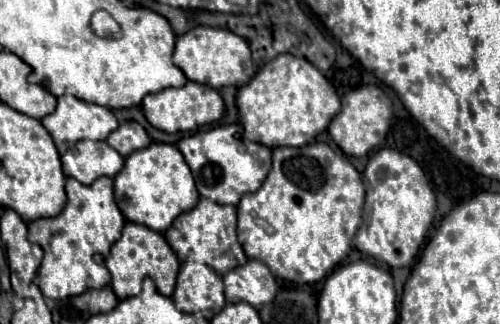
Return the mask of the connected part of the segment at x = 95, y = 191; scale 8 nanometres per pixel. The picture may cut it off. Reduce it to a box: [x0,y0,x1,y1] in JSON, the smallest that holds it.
[28,177,124,299]

